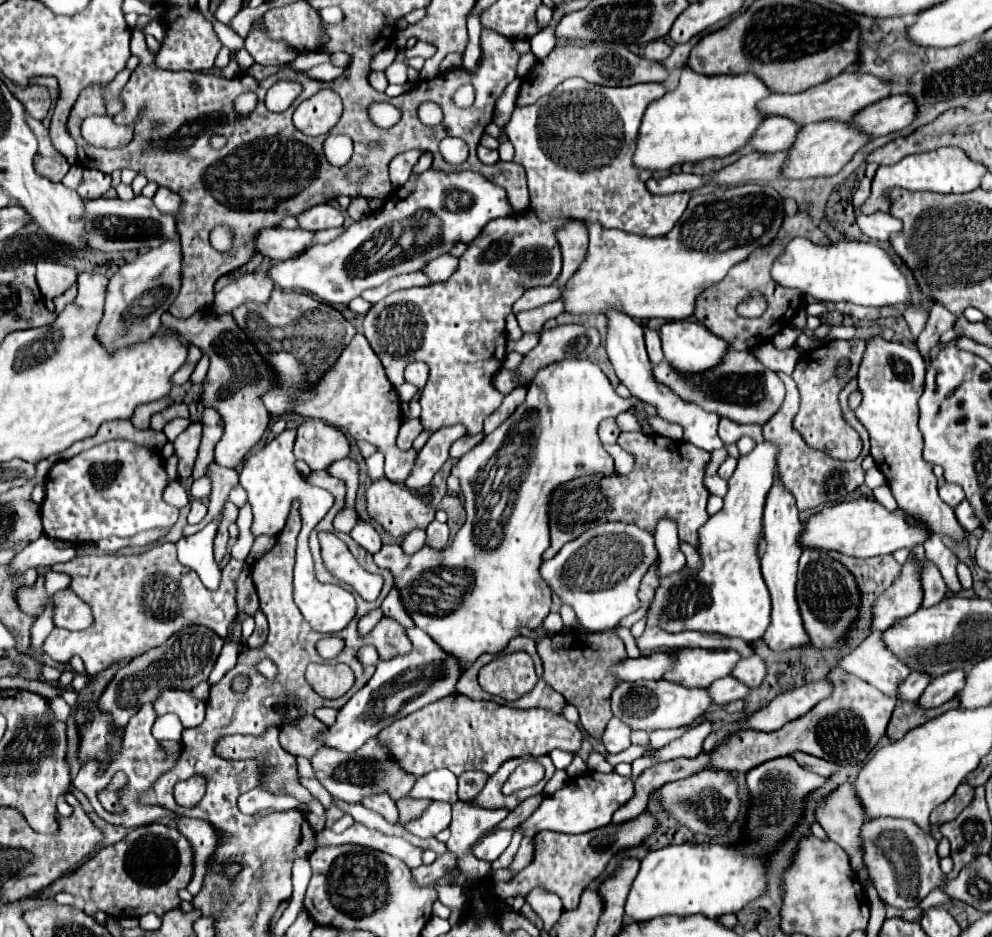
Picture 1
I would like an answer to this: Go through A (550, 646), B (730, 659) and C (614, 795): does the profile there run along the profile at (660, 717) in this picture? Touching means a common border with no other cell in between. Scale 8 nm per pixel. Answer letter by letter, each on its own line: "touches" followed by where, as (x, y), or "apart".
A: touches (609, 699)
B: touches (682, 684)
C: apart

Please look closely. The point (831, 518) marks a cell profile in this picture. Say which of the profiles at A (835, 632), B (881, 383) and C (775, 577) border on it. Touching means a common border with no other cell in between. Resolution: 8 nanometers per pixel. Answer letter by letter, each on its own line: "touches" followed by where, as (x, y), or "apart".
A: touches (818, 549)
B: touches (923, 523)
C: touches (800, 539)

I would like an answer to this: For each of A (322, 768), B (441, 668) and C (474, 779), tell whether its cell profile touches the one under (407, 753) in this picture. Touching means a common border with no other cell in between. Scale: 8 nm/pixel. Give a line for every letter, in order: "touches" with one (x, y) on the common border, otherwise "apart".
A: touches (394, 759)
B: touches (415, 711)
C: touches (474, 769)

